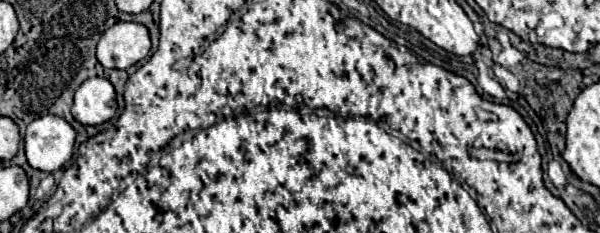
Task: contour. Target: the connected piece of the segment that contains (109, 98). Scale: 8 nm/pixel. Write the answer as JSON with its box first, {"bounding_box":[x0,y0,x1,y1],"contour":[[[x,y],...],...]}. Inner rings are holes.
{"bounding_box":[71,78,117,126],"contour":[[[107,78],[85,80],[75,94],[71,112],[83,126],[95,126],[111,120],[117,112],[117,94],[113,84]]]}

